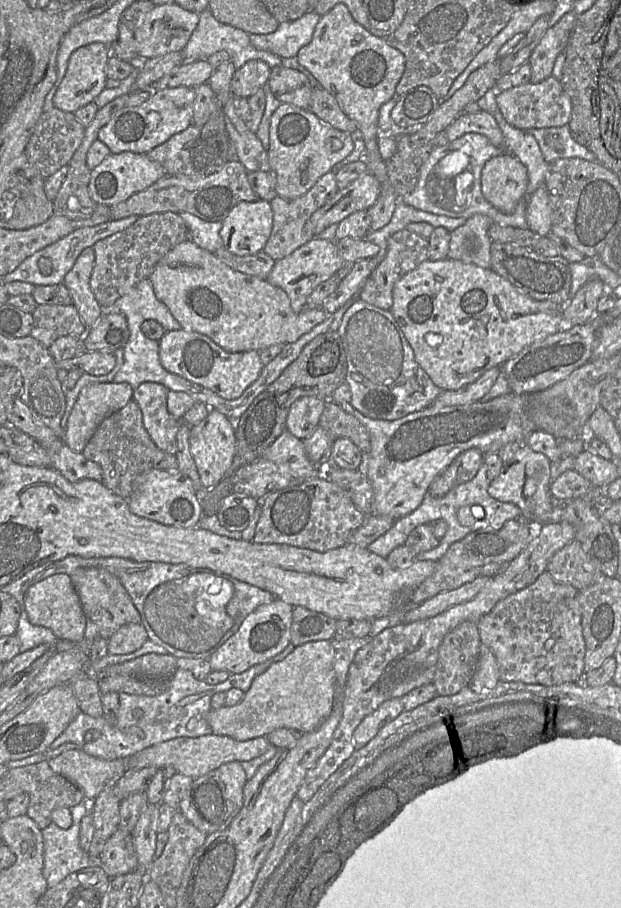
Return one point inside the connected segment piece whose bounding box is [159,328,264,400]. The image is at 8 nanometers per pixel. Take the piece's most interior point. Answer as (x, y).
(194, 356)

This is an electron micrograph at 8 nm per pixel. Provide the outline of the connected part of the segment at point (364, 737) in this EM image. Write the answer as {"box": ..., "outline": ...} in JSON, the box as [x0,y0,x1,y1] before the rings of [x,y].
{"box":[353,698,404,750],"outline":[[[400,698],[384,701],[365,716],[354,731],[353,746],[356,750],[365,746],[377,732],[404,710]]]}

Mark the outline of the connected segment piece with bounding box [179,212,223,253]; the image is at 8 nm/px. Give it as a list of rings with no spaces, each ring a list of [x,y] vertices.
[[[181,212],[179,215],[187,225],[188,239],[212,253],[223,247],[220,236],[222,221],[209,222],[188,212]]]

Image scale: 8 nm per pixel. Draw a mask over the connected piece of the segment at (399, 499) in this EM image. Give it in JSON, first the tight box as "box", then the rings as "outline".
{"box":[339,392,528,520],"outline":[[[509,392],[485,402],[477,401],[467,405],[430,405],[394,421],[372,419],[354,408],[350,402],[339,403],[344,411],[358,419],[370,433],[370,451],[364,454],[363,471],[374,491],[371,515],[388,516],[397,520],[414,511],[422,503],[434,479],[465,450],[476,448],[484,455],[497,453],[509,442],[523,442],[528,435],[525,430],[528,398],[527,395]]]}

